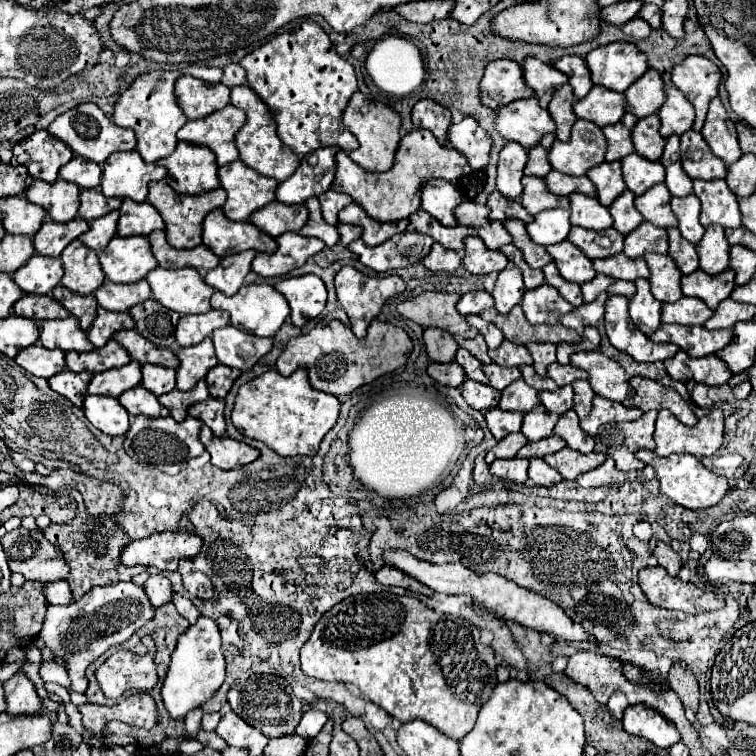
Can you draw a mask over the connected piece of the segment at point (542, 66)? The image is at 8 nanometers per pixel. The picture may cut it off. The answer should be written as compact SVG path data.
M525 59L521 69L523 69L523 79L525 79L527 87L533 89L533 93L543 109L549 105L555 87L567 83L567 75L563 75L553 65L547 65L539 59Z

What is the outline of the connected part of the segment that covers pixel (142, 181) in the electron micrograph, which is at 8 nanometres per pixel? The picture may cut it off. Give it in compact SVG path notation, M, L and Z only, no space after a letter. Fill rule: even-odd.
M137 151L115 153L103 163L101 193L105 197L129 197L141 203L147 197L147 185L163 179L165 173L165 167L145 163Z

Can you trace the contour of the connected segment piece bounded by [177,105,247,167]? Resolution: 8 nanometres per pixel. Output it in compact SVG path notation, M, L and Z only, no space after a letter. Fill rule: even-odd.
M227 105L203 119L187 121L185 127L177 131L177 137L181 141L209 147L217 157L217 165L223 167L239 159L235 135L243 127L243 121L247 121L245 111L237 109L235 105Z

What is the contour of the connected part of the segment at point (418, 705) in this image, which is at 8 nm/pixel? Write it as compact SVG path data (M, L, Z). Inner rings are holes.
M353 595L331 607L315 623L309 641L301 647L301 669L313 679L353 683L361 689L363 697L383 707L401 723L421 719L447 737L461 741L473 729L481 705L497 685L493 649L479 641L479 631L463 631L467 623L471 621L459 615L441 615L407 595Z

